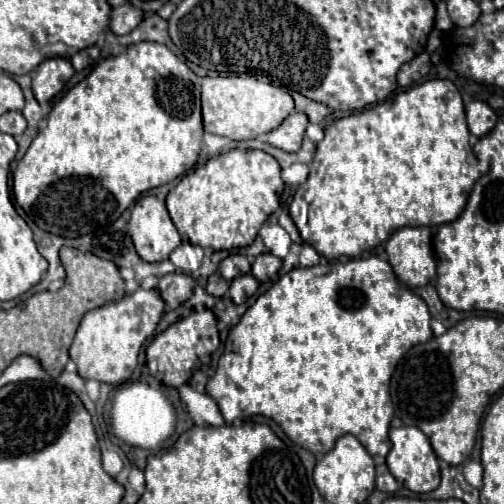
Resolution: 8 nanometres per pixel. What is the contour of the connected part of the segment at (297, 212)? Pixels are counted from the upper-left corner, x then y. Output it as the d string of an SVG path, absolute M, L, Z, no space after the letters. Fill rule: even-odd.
M429 79L425 83L419 83L419 85L411 87L411 89L399 91L393 97L385 99L383 103L377 103L377 105L365 109L365 111L359 111L359 113L353 113L349 117L337 119L329 129L325 129L325 137L317 143L315 159L313 159L313 163L309 165L309 168L310 174L307 181L295 191L293 200L289 205L289 214L300 236L303 237L303 241L311 243L315 247L315 251L319 255L327 257L327 259L337 259L341 255L357 257L361 251L373 249L379 243L383 243L391 233L395 233L401 227L419 227L419 225L433 227L433 225L443 225L443 223L455 221L459 217L461 209L465 207L465 201L467 201L467 197L469 197L469 193L473 189L473 183L483 175L481 163L479 163L479 159L475 157L475 153L473 153L473 149L469 145L469 129L467 129L465 106L462 97L459 95L457 87L449 79Z

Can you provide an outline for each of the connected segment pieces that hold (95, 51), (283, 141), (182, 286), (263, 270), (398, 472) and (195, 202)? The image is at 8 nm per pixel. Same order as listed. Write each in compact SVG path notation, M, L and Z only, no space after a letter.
M91 45L91 47L81 49L81 51L77 51L75 55L71 55L69 61L71 61L71 65L75 67L75 71L81 71L81 69L85 69L87 65L91 65L97 57L99 57L99 45Z
M295 111L277 129L273 129L267 135L267 143L293 153L293 151L297 151L301 147L307 125L309 125L309 117L305 113Z
M169 273L159 279L157 289L161 291L161 297L167 303L167 309L177 309L181 303L191 299L195 285L197 279L187 273Z
M261 253L259 257L255 257L253 261L253 277L257 277L257 281L269 281L277 275L277 271L281 269L281 259L271 255L271 253Z
M397 427L389 431L389 439L391 439L391 451L387 455L387 467L393 473L393 477L397 477L397 481L401 481L405 487L409 487L415 493L429 493L433 489L437 489L439 485L439 459L427 439L427 435L419 429L419 427Z
M231 149L189 171L167 195L167 211L193 245L213 251L239 249L253 243L263 221L279 207L283 193L281 167L265 151Z

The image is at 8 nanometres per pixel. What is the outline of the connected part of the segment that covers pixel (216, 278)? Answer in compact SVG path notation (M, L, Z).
M213 273L207 281L207 291L215 297L223 297L229 291L229 283L219 273Z

